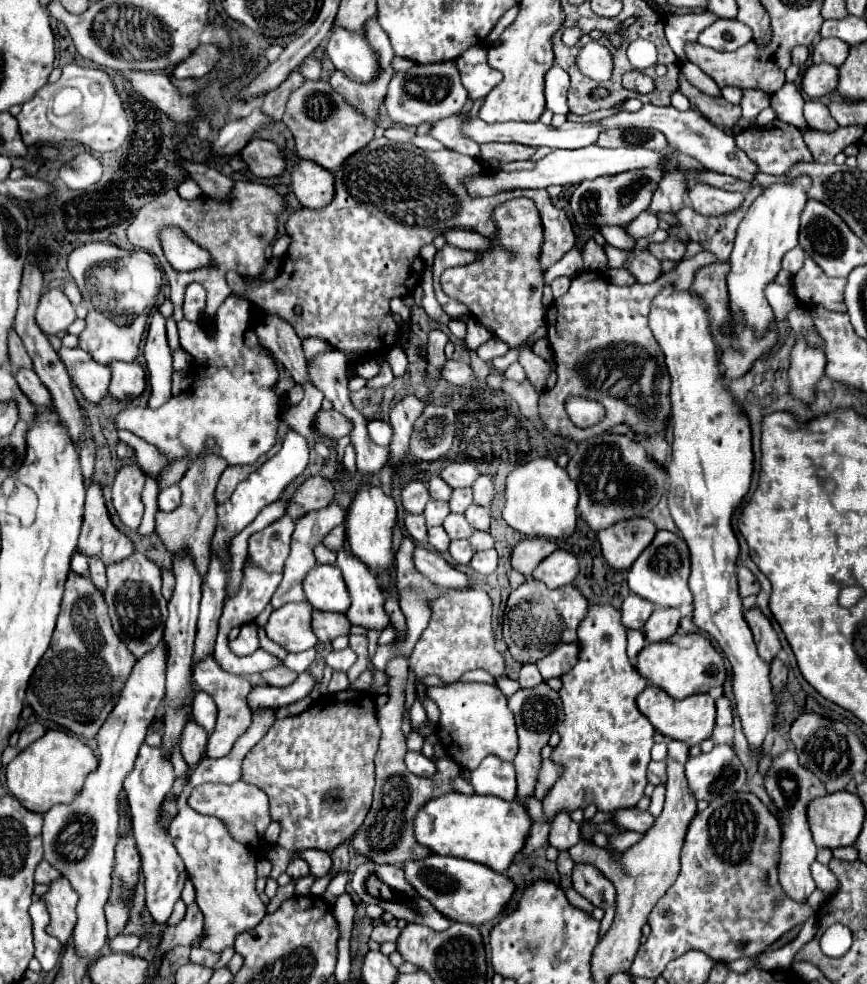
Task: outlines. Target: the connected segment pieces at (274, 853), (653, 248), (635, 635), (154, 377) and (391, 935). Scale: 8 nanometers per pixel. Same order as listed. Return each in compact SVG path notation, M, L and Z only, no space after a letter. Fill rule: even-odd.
M278 846L271 850L268 855L268 859L272 864L270 878L277 879L282 873L286 871L288 863L294 859L294 853L290 853L290 851Z
M672 227L668 241L664 241L664 243L650 243L650 245L648 245L648 251L650 251L650 255L654 255L658 261L668 259L668 261L678 263L678 261L682 261L684 253L686 253L686 245L678 241L678 229Z
M626 629L626 635L628 635L628 657L635 664L636 655L646 645L646 637L644 637L642 631L636 631L636 629Z
M156 311L152 315L152 323L148 327L148 337L144 345L144 359L150 373L152 393L148 399L150 409L158 409L164 405L170 395L170 379L172 379L172 355L166 341L166 319Z
M378 923L370 935L370 939L378 941L378 943L384 943L384 941L396 941L400 935L400 929L398 927L388 927L384 923Z

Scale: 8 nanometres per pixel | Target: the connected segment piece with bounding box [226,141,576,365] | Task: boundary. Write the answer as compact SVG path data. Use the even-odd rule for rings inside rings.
M372 141L364 151L358 151L352 159L348 159L348 163L344 163L344 167L336 173L336 195L334 195L334 201L332 201L328 207L324 207L324 209L306 209L306 207L304 207L304 209L296 211L296 213L288 219L286 231L288 231L290 237L292 237L292 245L290 245L290 249L288 249L288 255L284 257L284 263L280 265L278 277L274 277L274 279L270 279L270 281L254 279L254 283L252 283L252 279L246 279L246 277L238 275L236 271L228 271L228 273L226 273L226 281L228 281L228 285L230 285L230 289L232 289L234 295L240 295L240 297L248 299L248 301L254 303L258 309L262 309L264 315L278 315L280 319L284 319L286 323L290 323L290 325L294 327L296 335L300 337L300 341L304 341L304 339L308 339L308 337L318 337L318 339L330 343L332 349L338 349L338 351L346 353L346 355L348 355L348 365L352 365L352 363L358 359L360 353L364 353L364 355L374 355L374 357L376 357L376 355L386 355L384 351L390 351L390 349L398 343L398 323L394 321L394 317L392 317L392 313L390 313L390 299L394 299L394 297L408 297L408 295L414 291L414 287L420 283L422 265L424 265L424 261L422 261L422 257L420 257L420 249L422 249L424 245L432 243L436 235L442 235L442 233L448 231L448 229L472 229L472 231L476 231L484 237L493 237L496 233L496 221L494 221L494 217L492 217L492 215L494 215L494 209L500 207L502 203L510 201L510 199L528 197L528 199L532 199L532 201L536 203L536 207L540 213L542 227L544 227L544 243L542 243L542 249L546 249L546 253L542 253L542 249L540 249L540 269L542 269L542 271L550 269L556 261L560 261L560 259L574 247L576 237L573 231L573 223L566 217L564 211L560 211L560 209L554 207L545 189L514 189L514 191L500 191L500 193L496 193L496 195L492 195L492 197L472 197L472 195L466 191L464 183L466 183L466 179L480 177L480 175L486 175L486 167L484 167L482 161L478 161L478 159L474 159L474 157L468 157L468 155L462 155L462 153L456 153L456 151L450 151L450 149L442 149L442 151L422 151L422 149L418 149L418 147L414 147L414 145L410 143L410 151L406 151L406 149L394 149L394 147L378 147L378 145ZM352 209L358 209L358 215L350 215ZM294 305L300 305L300 307L302 307L302 317L296 317L296 315L294 315L294 311L292 311Z

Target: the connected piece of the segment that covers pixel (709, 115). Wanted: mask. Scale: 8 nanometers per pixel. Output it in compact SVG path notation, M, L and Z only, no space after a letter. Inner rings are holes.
M680 73L680 91L688 97L690 105L700 111L710 123L724 127L724 129L734 129L738 119L742 117L740 105L732 105L728 103L724 97L712 97L702 93L700 89L692 87Z

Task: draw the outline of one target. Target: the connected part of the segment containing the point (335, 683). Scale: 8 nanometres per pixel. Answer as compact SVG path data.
M334 671L330 683L328 683L328 693L338 693L338 691L344 691L348 689L348 679L346 679L346 673L338 673Z

